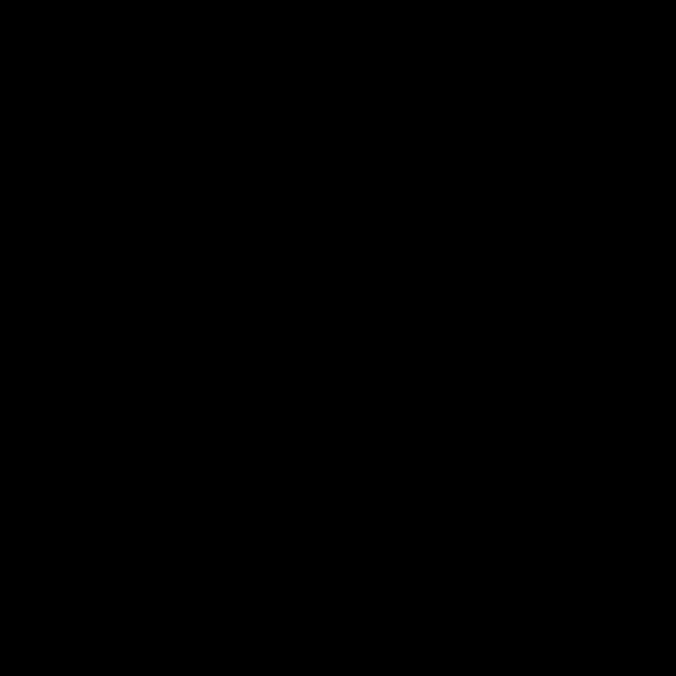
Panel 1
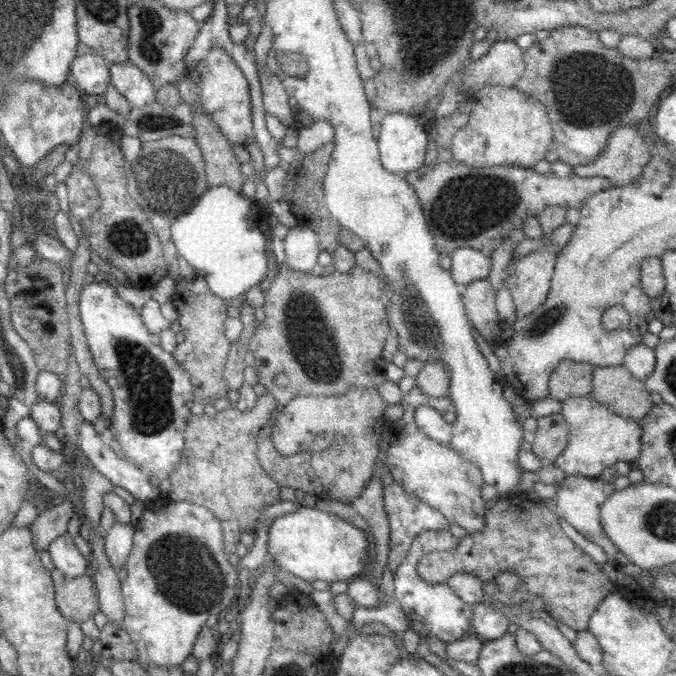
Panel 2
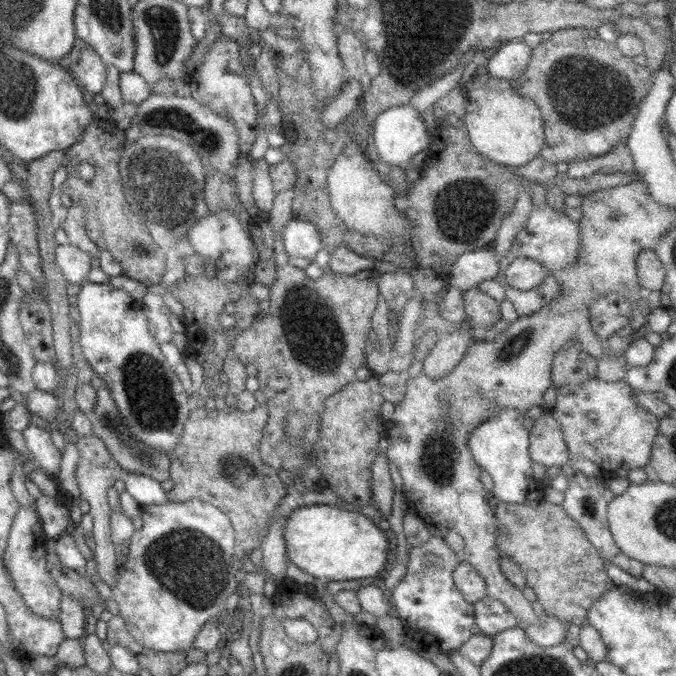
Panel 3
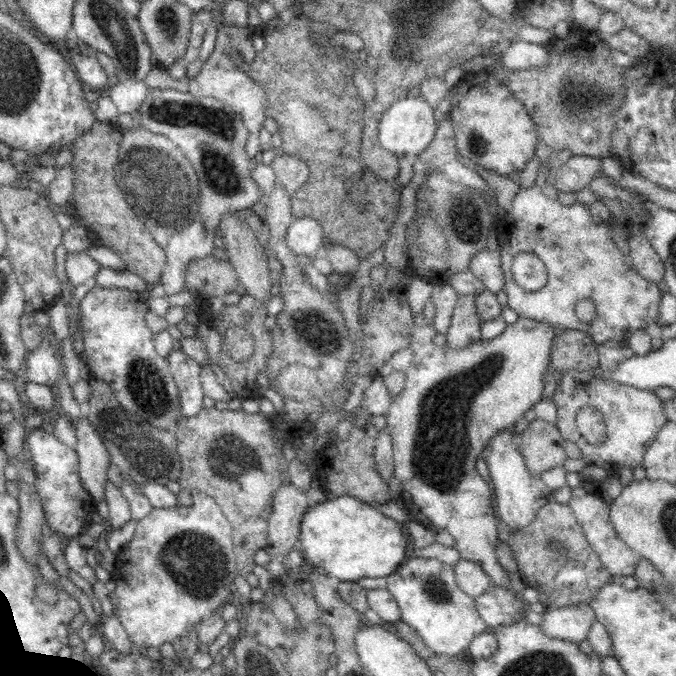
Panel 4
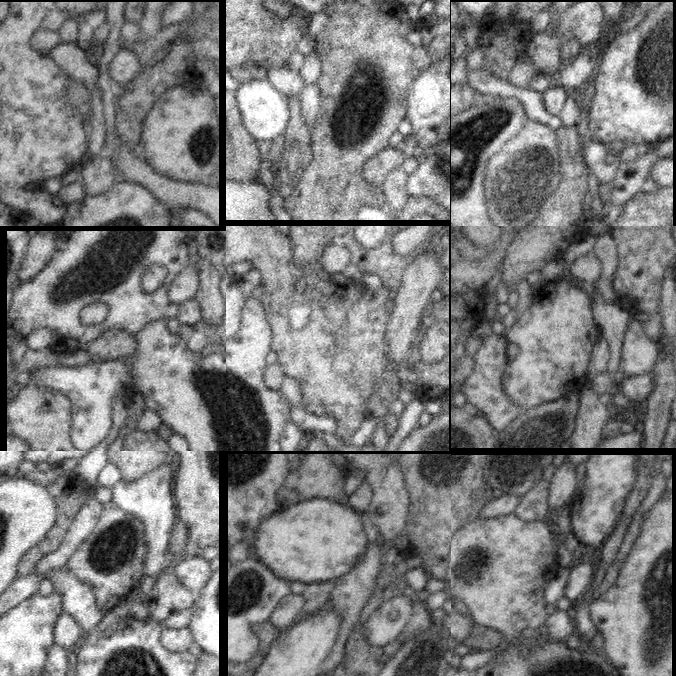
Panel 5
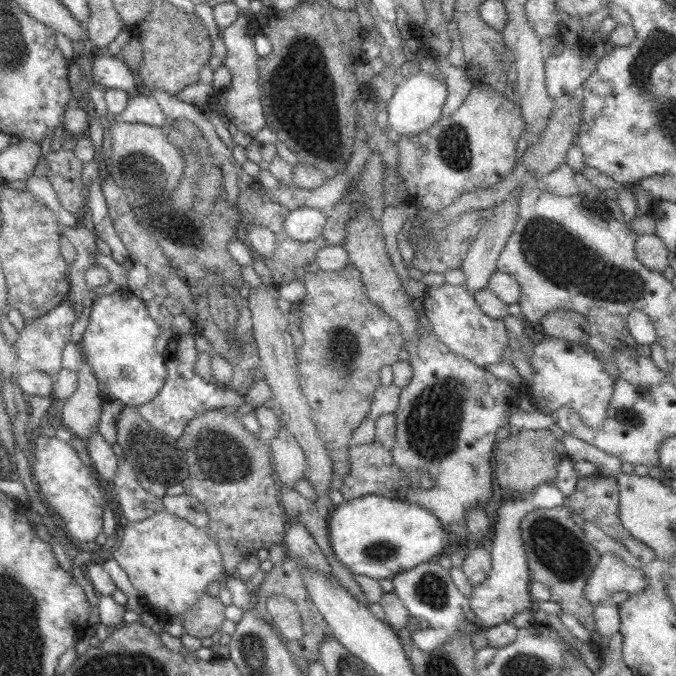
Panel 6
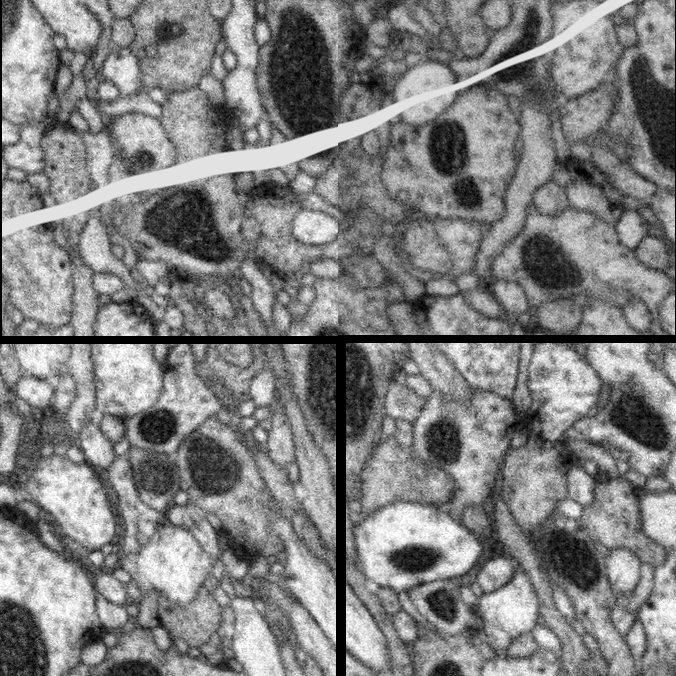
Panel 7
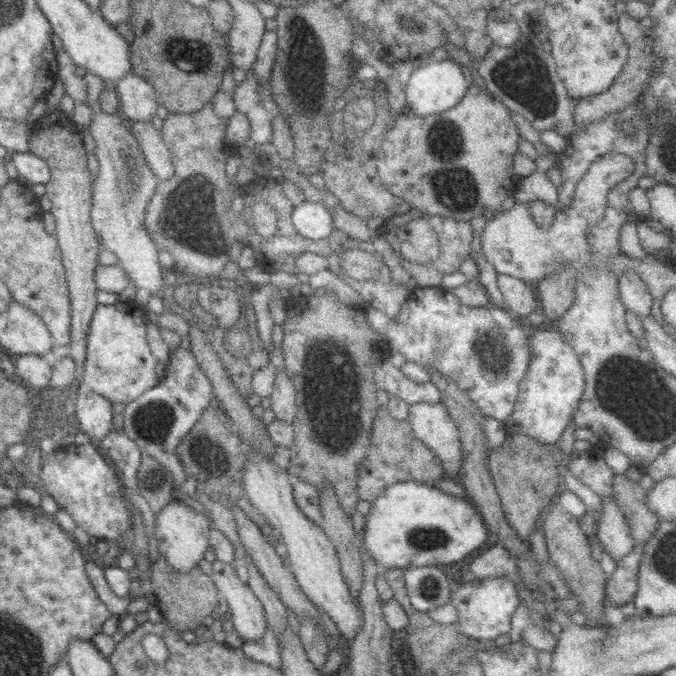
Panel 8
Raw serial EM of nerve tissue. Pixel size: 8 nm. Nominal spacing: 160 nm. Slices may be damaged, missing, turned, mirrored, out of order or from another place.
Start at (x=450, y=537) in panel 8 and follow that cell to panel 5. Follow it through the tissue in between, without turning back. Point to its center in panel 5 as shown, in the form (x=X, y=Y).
(x=320, y=539)

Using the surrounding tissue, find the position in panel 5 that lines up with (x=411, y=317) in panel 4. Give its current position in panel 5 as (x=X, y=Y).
(x=262, y=317)

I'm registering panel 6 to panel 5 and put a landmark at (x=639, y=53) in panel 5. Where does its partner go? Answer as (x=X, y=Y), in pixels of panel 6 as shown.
(x=32, y=51)

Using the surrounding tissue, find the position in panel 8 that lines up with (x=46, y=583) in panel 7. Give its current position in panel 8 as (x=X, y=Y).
(x=47, y=574)

